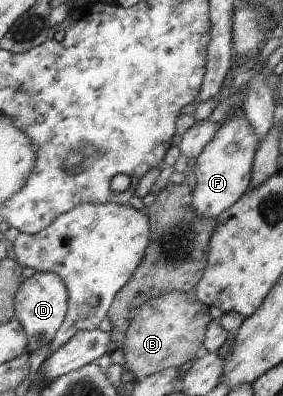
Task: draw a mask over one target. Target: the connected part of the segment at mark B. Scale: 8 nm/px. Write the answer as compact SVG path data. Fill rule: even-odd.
M174 291L150 299L146 305L133 313L130 322L125 344L121 350L124 354L127 371L131 372L136 380L142 380L169 368L180 369L180 367L184 367L184 363L192 362L192 359L198 359L202 347L205 348L206 335L213 320L210 317L210 307L202 301L198 301L193 293Z

